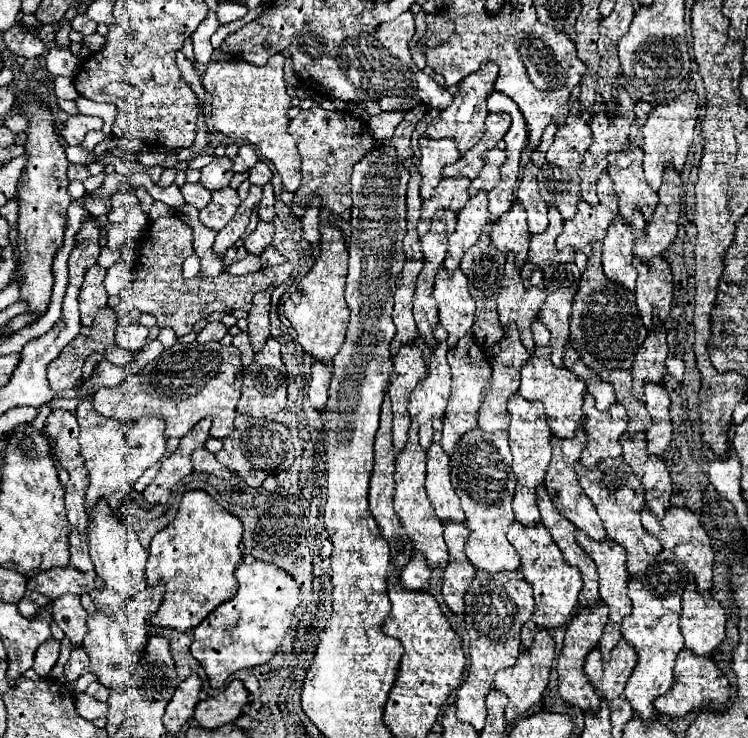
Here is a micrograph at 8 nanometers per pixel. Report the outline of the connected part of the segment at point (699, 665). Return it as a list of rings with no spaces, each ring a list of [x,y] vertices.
[[[682,649],[674,667],[674,687],[666,695],[658,697],[654,703],[662,715],[684,717],[694,709],[724,709],[728,705],[728,699],[730,683],[722,675],[722,671],[716,669],[714,661],[710,657],[698,657],[692,651]]]

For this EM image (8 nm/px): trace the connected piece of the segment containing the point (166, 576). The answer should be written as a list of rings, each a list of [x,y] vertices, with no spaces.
[[[200,489],[186,491],[174,521],[166,529],[158,531],[150,543],[150,553],[146,563],[146,581],[148,585],[156,585],[158,581],[166,583],[164,599],[158,611],[150,615],[150,625],[172,627],[178,631],[194,629],[214,607],[218,607],[222,601],[236,595],[238,581],[234,577],[234,569],[236,565],[242,563],[240,543],[242,543],[242,521],[234,513],[222,509],[214,501],[214,497],[208,495],[206,491],[200,491]]]

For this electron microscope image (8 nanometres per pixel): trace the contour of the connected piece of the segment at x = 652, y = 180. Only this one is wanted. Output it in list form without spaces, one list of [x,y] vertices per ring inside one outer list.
[[[686,91],[678,99],[668,101],[664,105],[658,105],[650,111],[648,121],[642,129],[642,133],[644,133],[644,147],[642,149],[644,149],[644,175],[646,175],[646,181],[652,187],[652,191],[660,189],[662,173],[664,173],[668,163],[676,169],[676,173],[682,173],[686,155],[688,155],[692,139],[694,139],[694,127],[696,127],[696,119],[698,119],[698,115],[696,115],[698,103],[700,103],[698,93]]]

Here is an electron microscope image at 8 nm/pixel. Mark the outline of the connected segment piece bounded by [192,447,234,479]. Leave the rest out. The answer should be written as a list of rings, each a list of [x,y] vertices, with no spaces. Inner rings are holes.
[[[206,447],[196,449],[192,453],[192,463],[194,463],[194,471],[200,471],[200,473],[212,473],[222,479],[228,479],[234,475],[226,465],[220,465],[220,461],[216,461],[216,455],[210,453]]]

